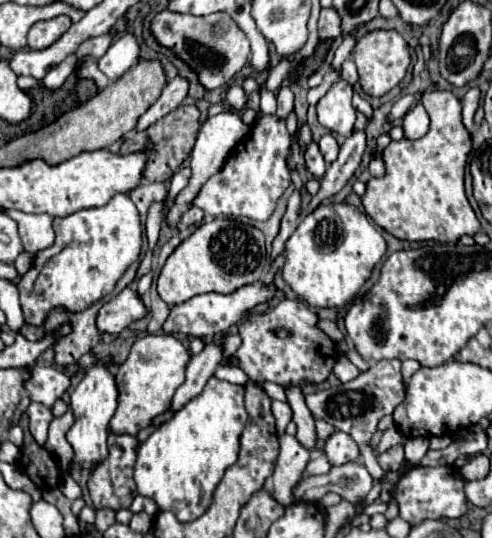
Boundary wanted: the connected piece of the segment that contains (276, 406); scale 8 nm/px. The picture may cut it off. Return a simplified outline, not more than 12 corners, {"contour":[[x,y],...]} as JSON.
{"contour":[[273,401],[273,415],[277,421],[277,435],[285,433],[291,421],[291,407]]}

